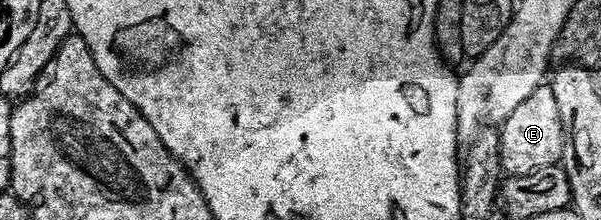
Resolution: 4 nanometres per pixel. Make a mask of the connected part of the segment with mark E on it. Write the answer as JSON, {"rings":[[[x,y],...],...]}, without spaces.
{"rings":[[[550,85],[538,86],[498,127],[499,151],[501,152],[501,168],[503,174],[528,174],[537,172],[537,168],[549,168],[556,165],[563,156],[565,131],[563,121],[557,112],[557,100],[553,96]]]}

